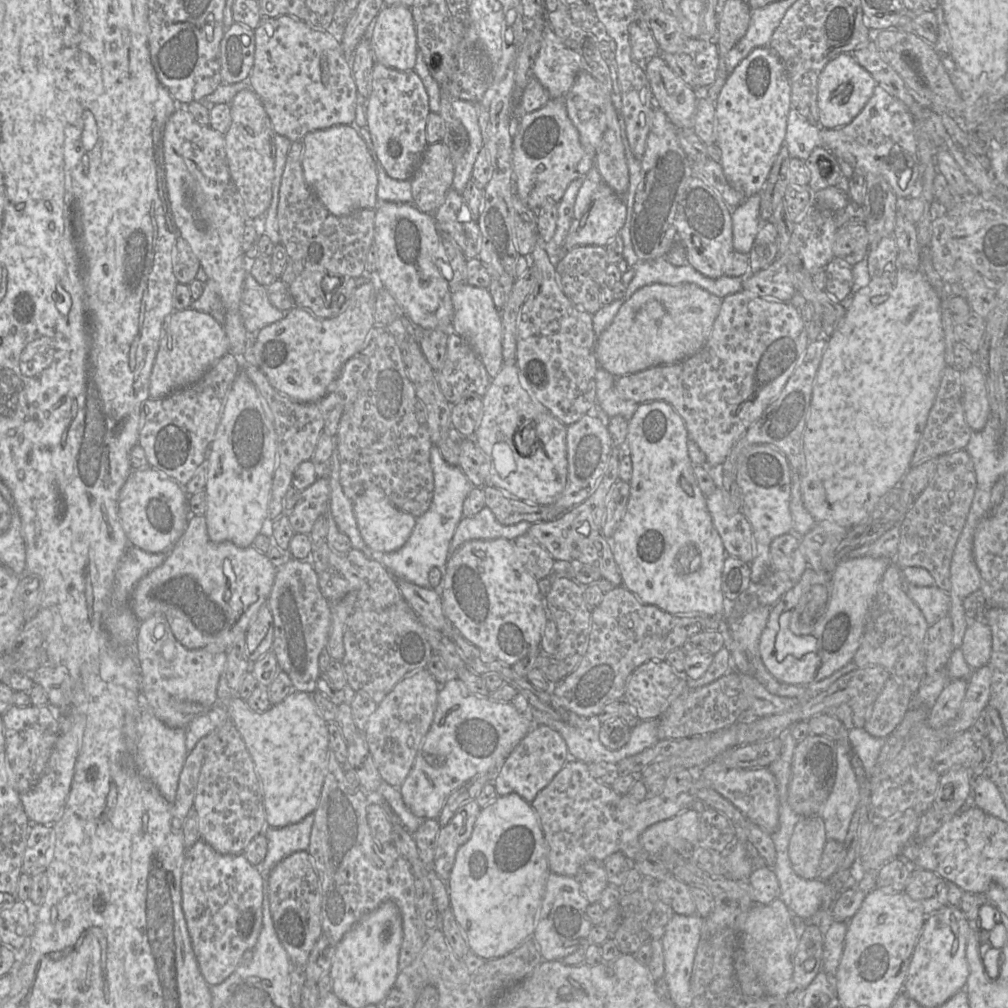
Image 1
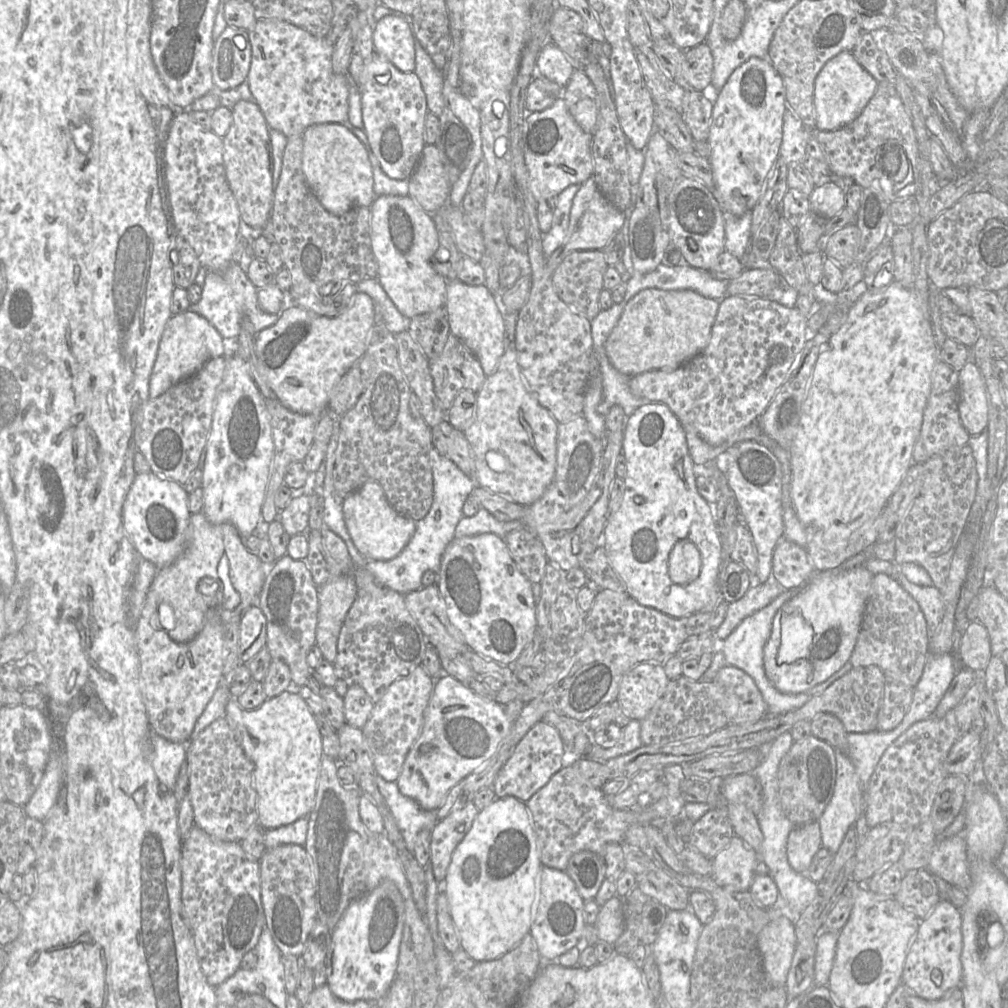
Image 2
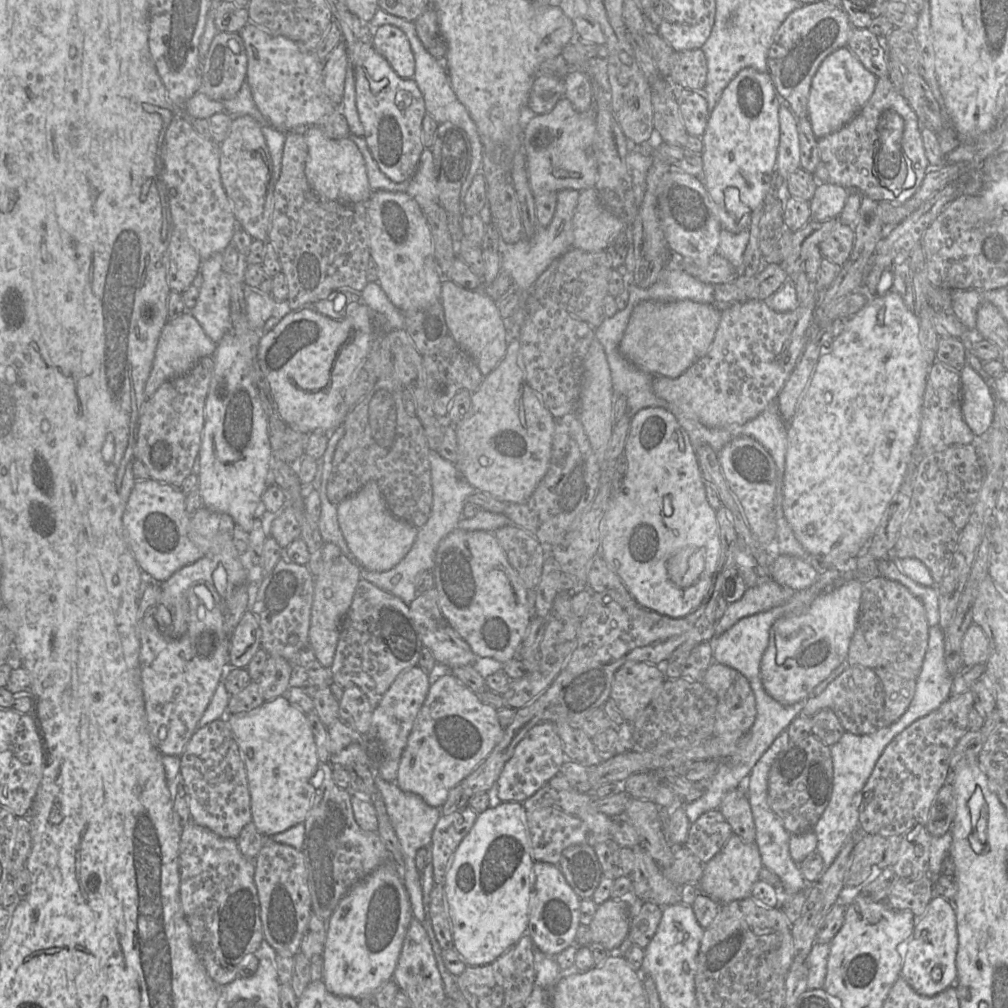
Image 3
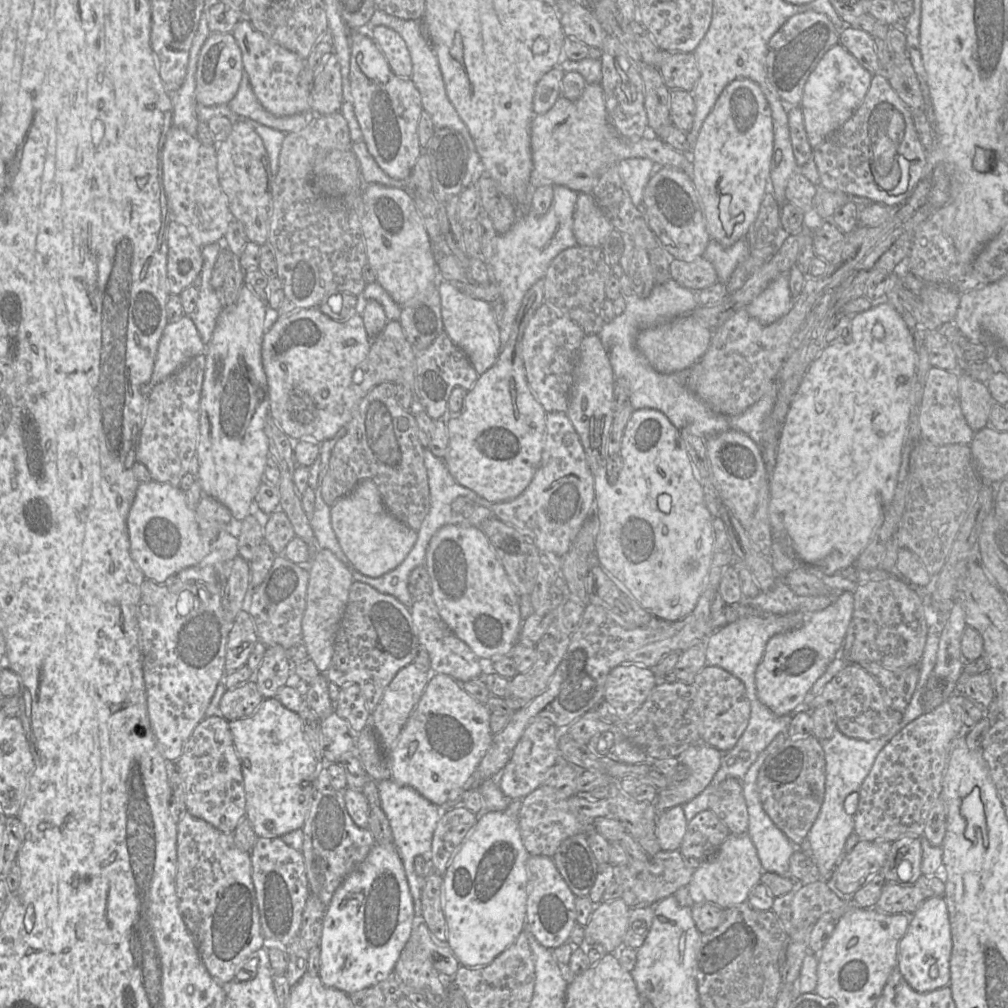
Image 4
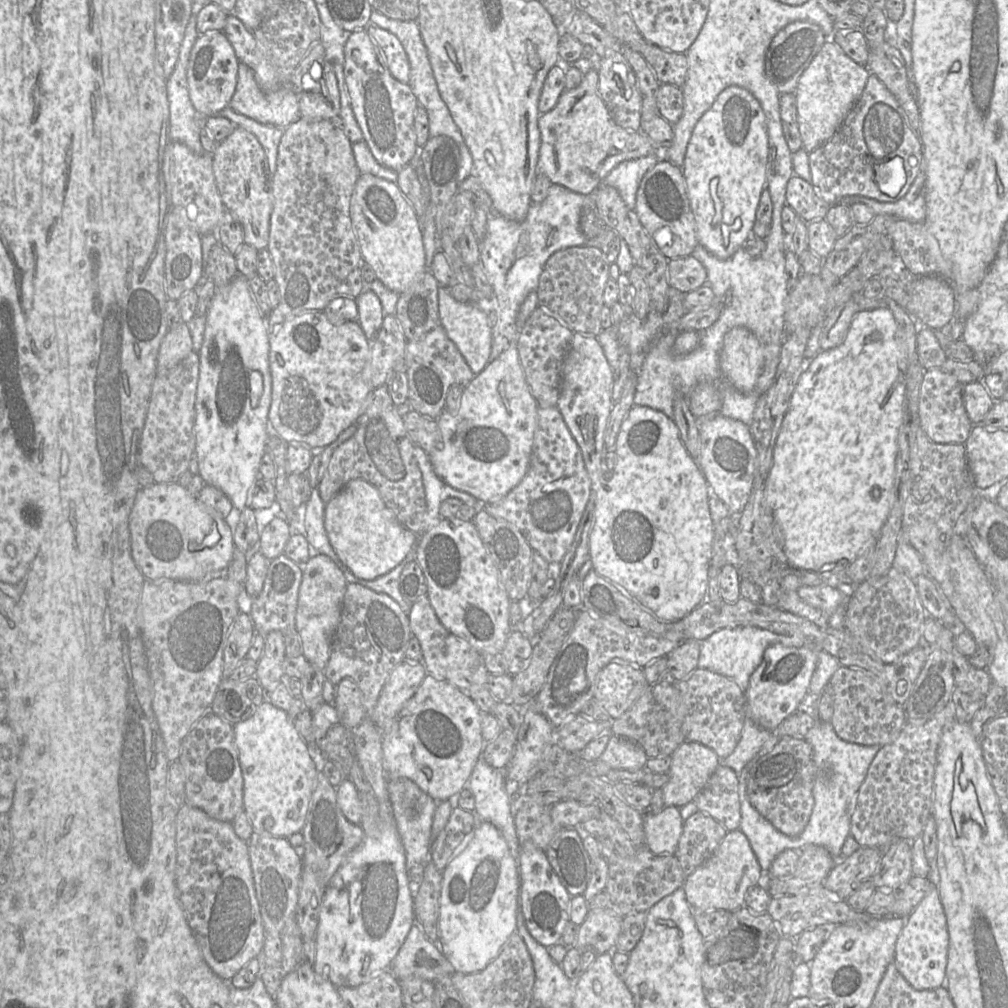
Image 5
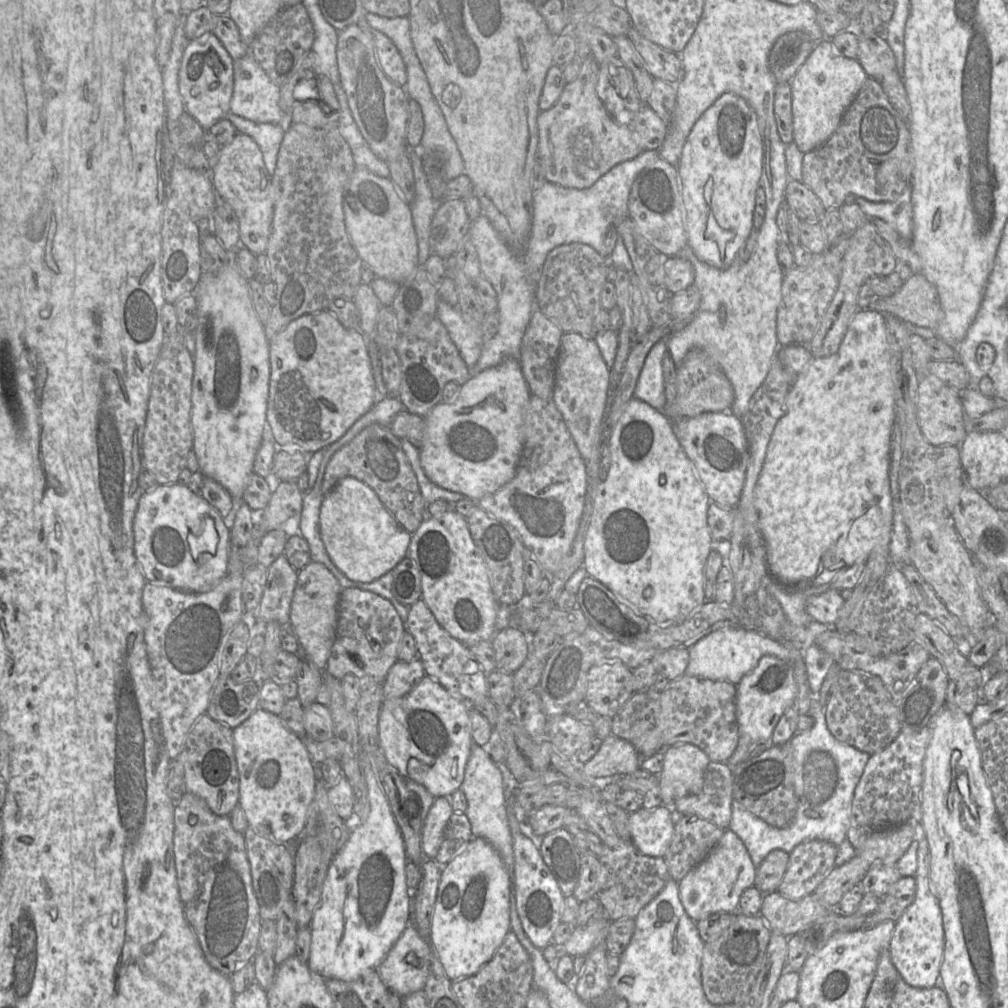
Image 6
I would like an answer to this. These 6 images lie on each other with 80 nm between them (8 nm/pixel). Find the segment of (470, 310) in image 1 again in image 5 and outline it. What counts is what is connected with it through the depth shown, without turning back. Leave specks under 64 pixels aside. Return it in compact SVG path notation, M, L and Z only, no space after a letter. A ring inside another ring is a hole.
M439 286L438 310L440 325L448 338L455 344L466 363L476 375L489 363L492 346L492 329L488 324L487 314L477 304L459 302L449 293L447 286Z

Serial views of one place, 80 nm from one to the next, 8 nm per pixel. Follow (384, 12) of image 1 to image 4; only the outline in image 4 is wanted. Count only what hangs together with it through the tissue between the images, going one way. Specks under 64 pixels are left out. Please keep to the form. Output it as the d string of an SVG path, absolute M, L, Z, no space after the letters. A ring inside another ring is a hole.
M383 25L367 31L384 54L392 72L402 79L411 79L413 72L411 55L401 35Z

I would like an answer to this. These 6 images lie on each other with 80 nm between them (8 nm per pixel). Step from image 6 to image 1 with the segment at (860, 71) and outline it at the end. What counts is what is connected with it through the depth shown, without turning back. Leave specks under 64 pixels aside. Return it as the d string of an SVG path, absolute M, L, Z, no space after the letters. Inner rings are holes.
M841 53L830 60L818 77L818 109L821 128L835 129L849 124L871 98L876 81L855 60L852 53Z

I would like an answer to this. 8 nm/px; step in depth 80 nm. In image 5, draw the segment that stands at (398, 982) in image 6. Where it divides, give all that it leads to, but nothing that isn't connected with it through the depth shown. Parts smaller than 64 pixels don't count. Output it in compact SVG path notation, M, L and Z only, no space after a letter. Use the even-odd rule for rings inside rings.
M415 923L389 970L399 981L409 977L434 981L437 977L456 972L440 950L440 941L430 941L423 929Z

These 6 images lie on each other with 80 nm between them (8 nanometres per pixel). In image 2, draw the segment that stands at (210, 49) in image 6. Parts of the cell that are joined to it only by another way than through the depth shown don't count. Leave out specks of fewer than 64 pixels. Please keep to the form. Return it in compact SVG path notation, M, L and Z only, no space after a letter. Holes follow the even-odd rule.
M227 26L214 42L211 66L213 91L229 90L247 80L251 54L248 30Z

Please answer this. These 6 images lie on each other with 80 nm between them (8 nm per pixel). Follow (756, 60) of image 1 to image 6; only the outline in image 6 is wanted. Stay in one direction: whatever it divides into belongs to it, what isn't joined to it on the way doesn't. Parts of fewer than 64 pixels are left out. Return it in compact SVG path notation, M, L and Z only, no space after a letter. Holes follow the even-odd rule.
M731 92L722 94L696 121L677 165L688 246L699 260L724 270L743 253L743 245L753 229L755 193L761 186L762 164L763 145L755 112L742 97Z

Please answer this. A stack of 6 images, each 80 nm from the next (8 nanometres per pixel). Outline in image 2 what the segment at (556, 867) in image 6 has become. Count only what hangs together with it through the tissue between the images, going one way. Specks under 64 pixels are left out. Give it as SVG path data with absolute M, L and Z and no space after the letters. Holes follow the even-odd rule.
M582 850L571 856L565 872L574 881L585 900L594 900L604 881L603 864L599 854Z

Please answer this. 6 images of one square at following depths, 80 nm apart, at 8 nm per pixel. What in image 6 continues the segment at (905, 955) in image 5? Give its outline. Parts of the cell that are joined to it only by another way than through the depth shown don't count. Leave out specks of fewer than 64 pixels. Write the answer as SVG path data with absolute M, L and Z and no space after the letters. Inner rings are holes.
M919 832L915 899L895 921L888 950L891 961L904 981L917 988L941 986L940 966L944 952L942 912L930 880L930 850L927 839Z

